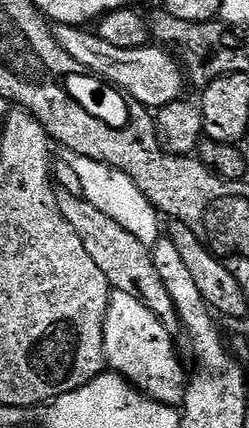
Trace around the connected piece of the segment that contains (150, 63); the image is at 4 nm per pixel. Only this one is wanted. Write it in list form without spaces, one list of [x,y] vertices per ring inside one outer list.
[[[58,24],[55,32],[59,45],[67,51],[67,55],[71,55],[71,59],[83,63],[87,71],[95,71],[95,75],[111,82],[115,88],[122,89],[136,104],[144,105],[150,111],[156,111],[167,103],[182,100],[184,93],[181,92],[187,89],[187,74],[181,62],[164,48],[114,47],[104,39],[99,39],[96,32],[80,25]]]

